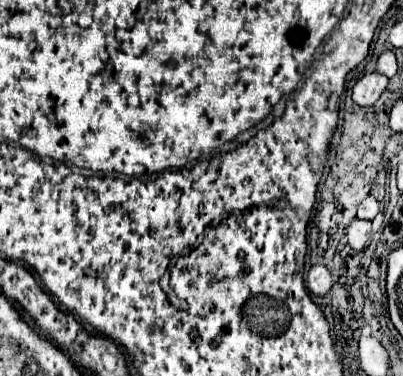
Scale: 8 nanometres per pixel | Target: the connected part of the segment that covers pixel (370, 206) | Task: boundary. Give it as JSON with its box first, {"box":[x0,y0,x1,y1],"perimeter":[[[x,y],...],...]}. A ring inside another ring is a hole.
{"box":[356,196,380,220],"perimeter":[[[368,196],[364,198],[360,204],[358,204],[358,214],[356,218],[362,218],[362,220],[374,220],[376,214],[380,212],[380,204],[374,196]]]}

